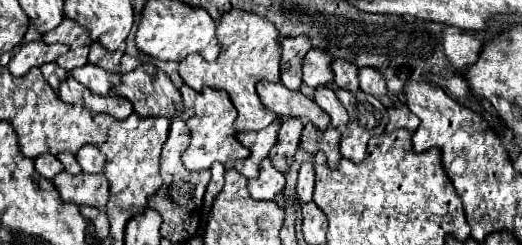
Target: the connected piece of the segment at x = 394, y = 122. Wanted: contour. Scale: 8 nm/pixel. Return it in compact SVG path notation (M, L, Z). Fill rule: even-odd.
M393 96L393 102L395 102L395 106L389 110L389 124L387 124L387 132L397 130L397 128L407 128L407 130L415 132L415 128L419 126L417 116L407 108L407 104L405 104L399 96Z

